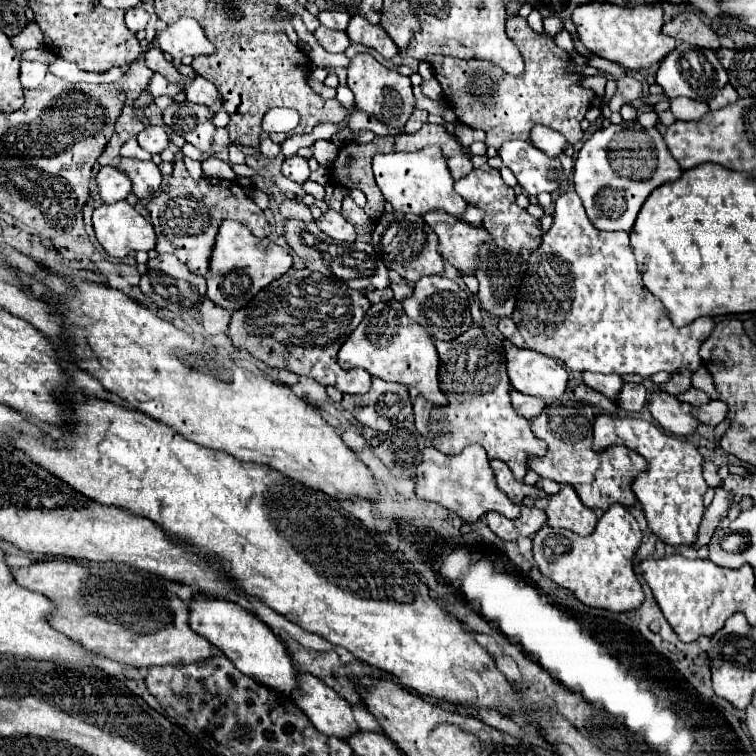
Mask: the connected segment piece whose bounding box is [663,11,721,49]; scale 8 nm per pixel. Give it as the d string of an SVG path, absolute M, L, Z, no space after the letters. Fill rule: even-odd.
M691 11L679 13L675 19L665 23L663 33L673 37L673 39L697 45L697 47L707 47L707 49L719 49L721 47L719 35Z

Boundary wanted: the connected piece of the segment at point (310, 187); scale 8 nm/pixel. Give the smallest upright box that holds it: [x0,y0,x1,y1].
[302,180,325,200]

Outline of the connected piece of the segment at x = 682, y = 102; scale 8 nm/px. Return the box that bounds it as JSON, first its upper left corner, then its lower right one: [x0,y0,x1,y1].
[671,97,709,121]

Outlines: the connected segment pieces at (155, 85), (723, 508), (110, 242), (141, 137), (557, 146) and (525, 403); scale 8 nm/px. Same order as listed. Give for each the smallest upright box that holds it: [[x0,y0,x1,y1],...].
[[147,73,181,97],[693,487,731,549],[93,201,157,257],[137,127,169,153],[531,125,567,157],[511,391,547,419]]

